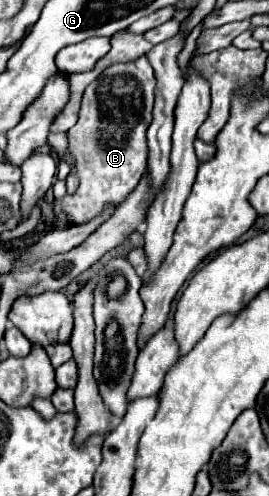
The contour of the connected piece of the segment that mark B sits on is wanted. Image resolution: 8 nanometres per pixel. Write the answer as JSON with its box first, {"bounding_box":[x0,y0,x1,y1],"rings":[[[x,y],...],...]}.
{"bounding_box":[53,58,155,224],"rings":[[[139,58],[131,64],[113,64],[107,70],[103,70],[103,74],[99,74],[99,78],[85,88],[79,120],[67,132],[69,154],[71,158],[75,158],[71,172],[77,176],[79,186],[73,194],[67,194],[53,202],[55,216],[65,214],[67,224],[89,222],[91,218],[95,218],[95,214],[99,214],[99,210],[103,210],[105,202],[121,204],[123,198],[127,198],[127,194],[139,184],[141,174],[147,170],[147,136],[145,134],[153,120],[151,116],[153,100],[155,100],[153,92],[155,92],[155,76],[147,58]]]}

